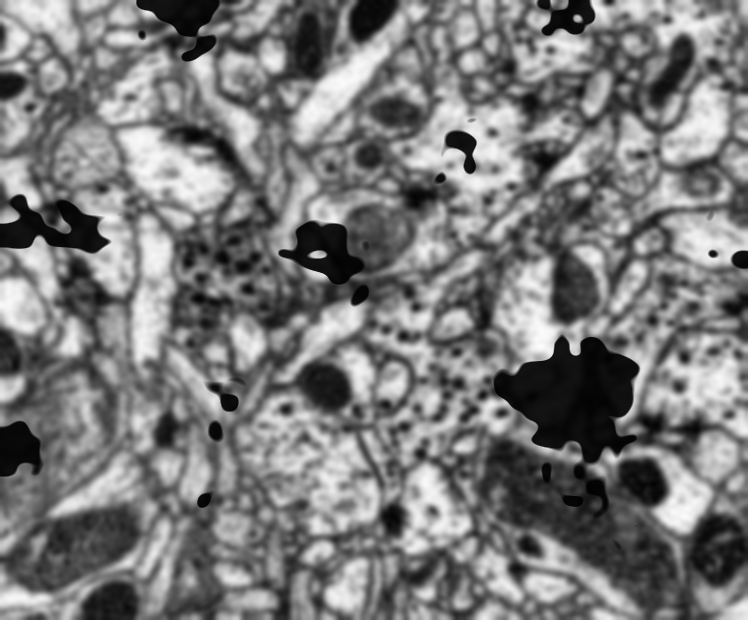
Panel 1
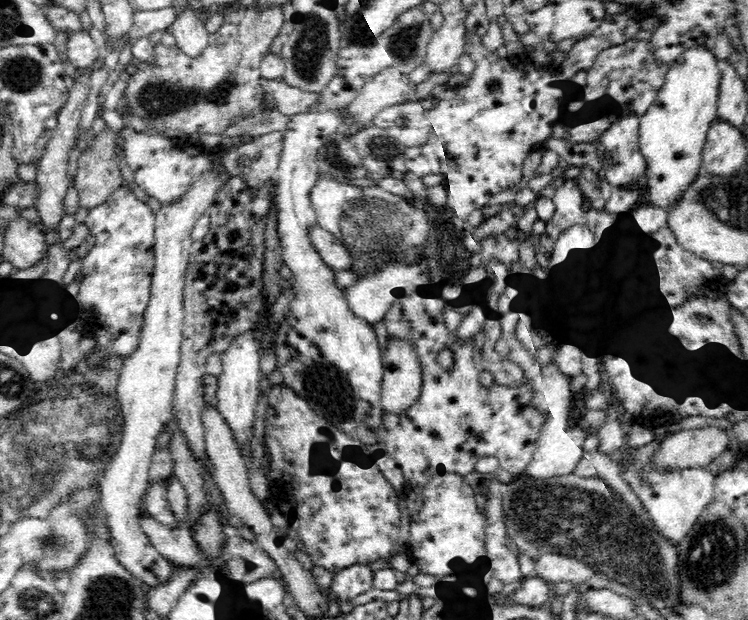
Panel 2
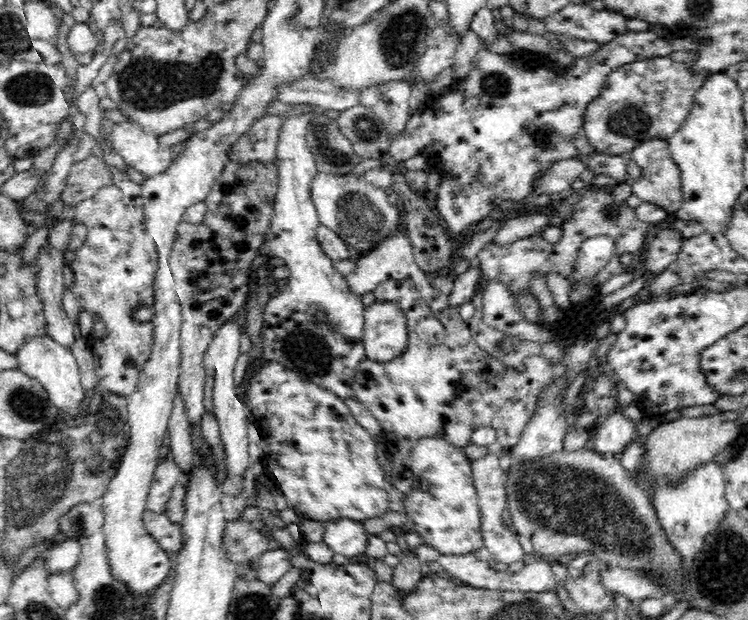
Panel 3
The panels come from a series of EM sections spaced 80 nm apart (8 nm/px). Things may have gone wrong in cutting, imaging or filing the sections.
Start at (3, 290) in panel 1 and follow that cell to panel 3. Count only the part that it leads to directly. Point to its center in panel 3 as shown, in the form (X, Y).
(56, 368)

